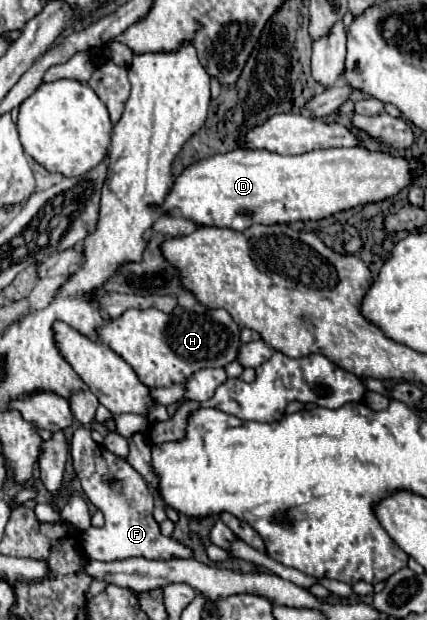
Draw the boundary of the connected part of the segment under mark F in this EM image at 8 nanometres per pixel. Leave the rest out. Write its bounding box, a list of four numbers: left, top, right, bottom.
[71,427,193,561]

